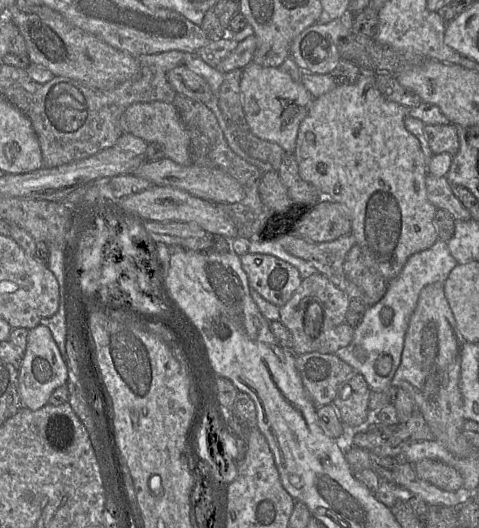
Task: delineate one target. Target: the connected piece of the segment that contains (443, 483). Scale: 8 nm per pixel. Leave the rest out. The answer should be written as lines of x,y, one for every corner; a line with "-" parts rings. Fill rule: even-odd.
422,459
413,464
415,473
421,480
448,492
456,492
463,487
461,474
453,467
433,459

